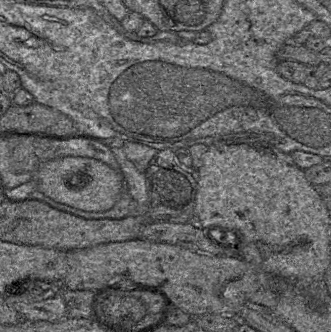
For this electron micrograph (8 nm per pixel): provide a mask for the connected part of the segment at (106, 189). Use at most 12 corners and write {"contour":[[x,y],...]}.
{"contour":[[102,161],[44,162],[32,180],[52,200],[111,209],[124,176]]}

